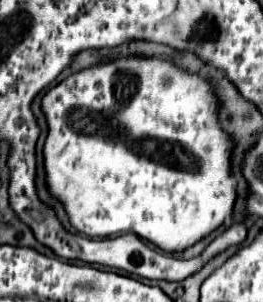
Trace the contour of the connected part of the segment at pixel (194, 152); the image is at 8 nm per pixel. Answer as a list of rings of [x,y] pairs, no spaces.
[[[127,57],[127,59],[115,59],[101,67],[91,67],[79,73],[69,75],[65,81],[61,81],[57,87],[49,89],[43,97],[43,111],[49,125],[49,135],[45,141],[45,171],[47,171],[47,183],[51,193],[65,205],[65,211],[71,219],[71,225],[89,235],[89,237],[109,237],[109,235],[121,235],[121,233],[135,233],[163,251],[175,253],[191,247],[211,231],[215,231],[225,217],[231,213],[235,203],[235,181],[229,175],[229,155],[233,141],[231,137],[219,127],[217,121],[217,99],[211,93],[211,85],[199,77],[191,75],[179,67],[173,67],[169,61],[161,59],[141,59],[141,57]]]

